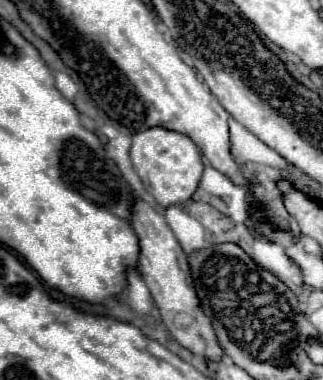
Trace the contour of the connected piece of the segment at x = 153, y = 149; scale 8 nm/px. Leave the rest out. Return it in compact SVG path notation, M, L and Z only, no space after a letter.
M150 128L144 132L136 132L132 138L130 160L142 184L162 208L184 206L196 192L204 172L202 154L198 146L188 136L164 128Z

